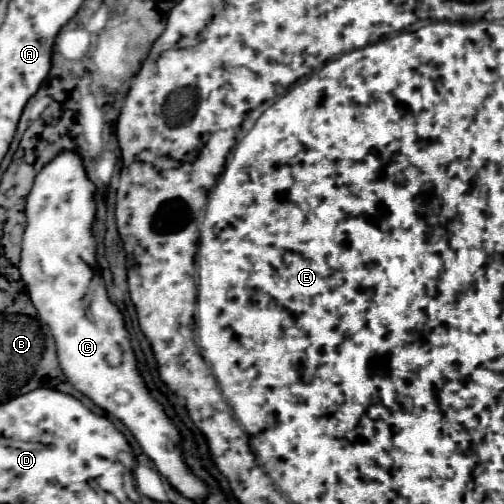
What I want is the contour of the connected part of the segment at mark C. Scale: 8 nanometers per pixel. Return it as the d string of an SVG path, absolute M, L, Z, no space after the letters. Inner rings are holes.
M59 153L59 157L39 171L27 197L27 229L19 263L21 277L29 287L39 317L49 325L57 341L57 357L67 381L97 407L123 421L143 453L153 459L159 473L167 477L179 493L201 503L207 495L207 487L185 465L177 427L149 395L137 371L123 315L109 301L105 283L93 281L97 275L93 193L95 185L87 179L83 161L77 153Z

